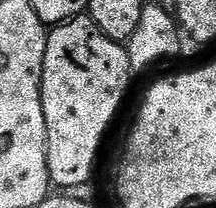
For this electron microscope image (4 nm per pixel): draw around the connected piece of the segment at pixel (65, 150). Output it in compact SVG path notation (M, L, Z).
M78 16L70 18L67 22L58 22L48 31L47 52L43 56L43 76L41 77L41 99L43 100L43 120L47 128L47 168L49 169L49 181L54 187L62 186L62 191L73 192L76 186L85 186L93 178L93 169L97 166L97 153L101 150L101 141L105 138L105 133L109 130L109 125L113 122L113 117L117 114L117 109L121 106L121 101L125 98L125 89L129 86L129 52L122 43L111 40L99 29L93 19L88 16Z

